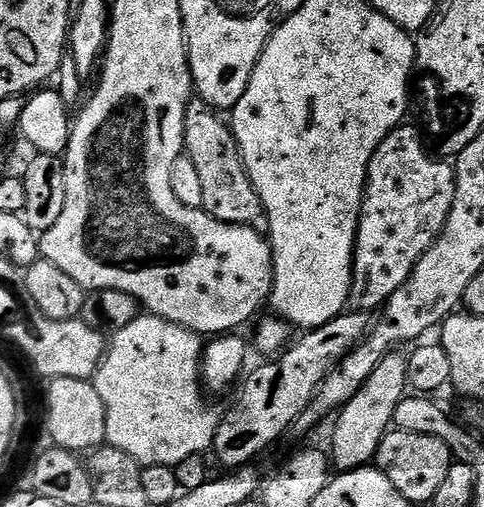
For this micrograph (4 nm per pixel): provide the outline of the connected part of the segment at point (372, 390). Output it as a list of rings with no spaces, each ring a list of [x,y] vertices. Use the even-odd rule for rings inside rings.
[[[404,352],[389,353],[375,371],[363,383],[351,400],[345,402],[336,414],[333,425],[333,438],[329,441],[327,456],[334,470],[349,473],[353,469],[364,469],[376,458],[379,443],[383,443],[386,433],[393,425],[395,407],[407,396],[407,357]]]

